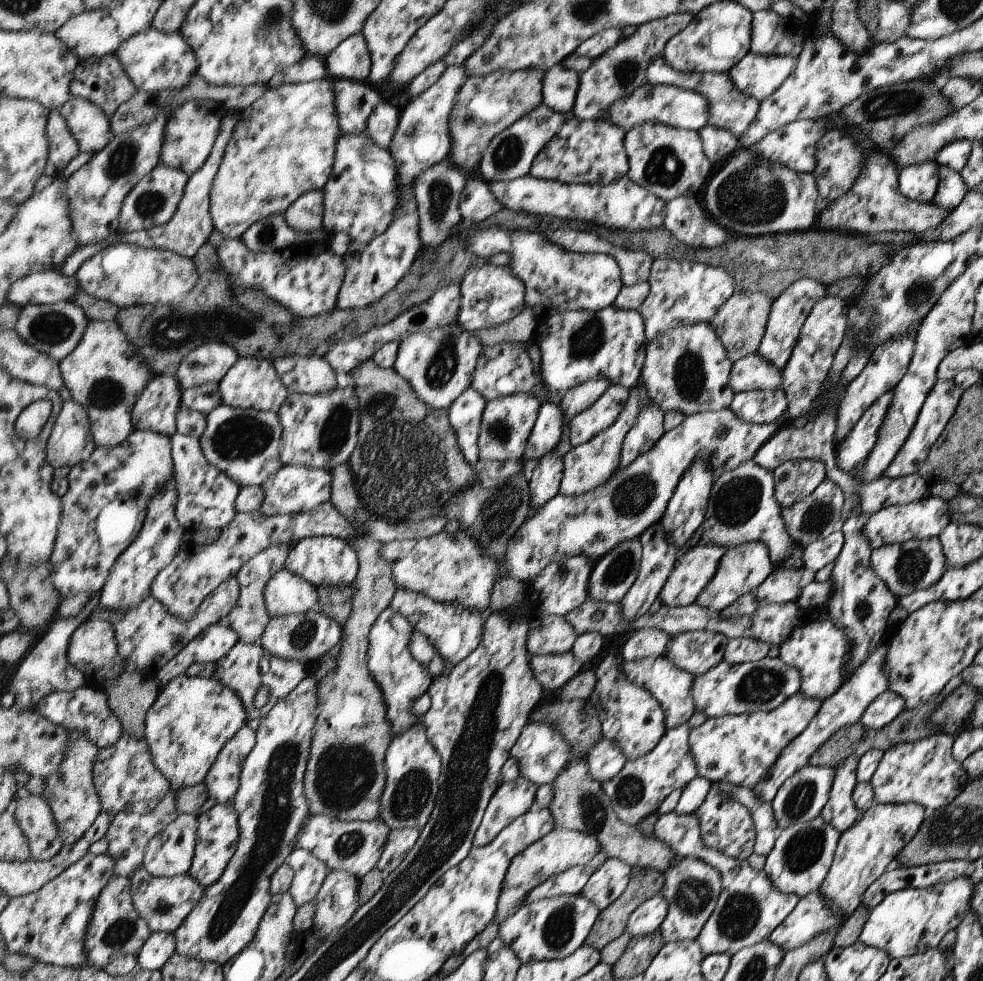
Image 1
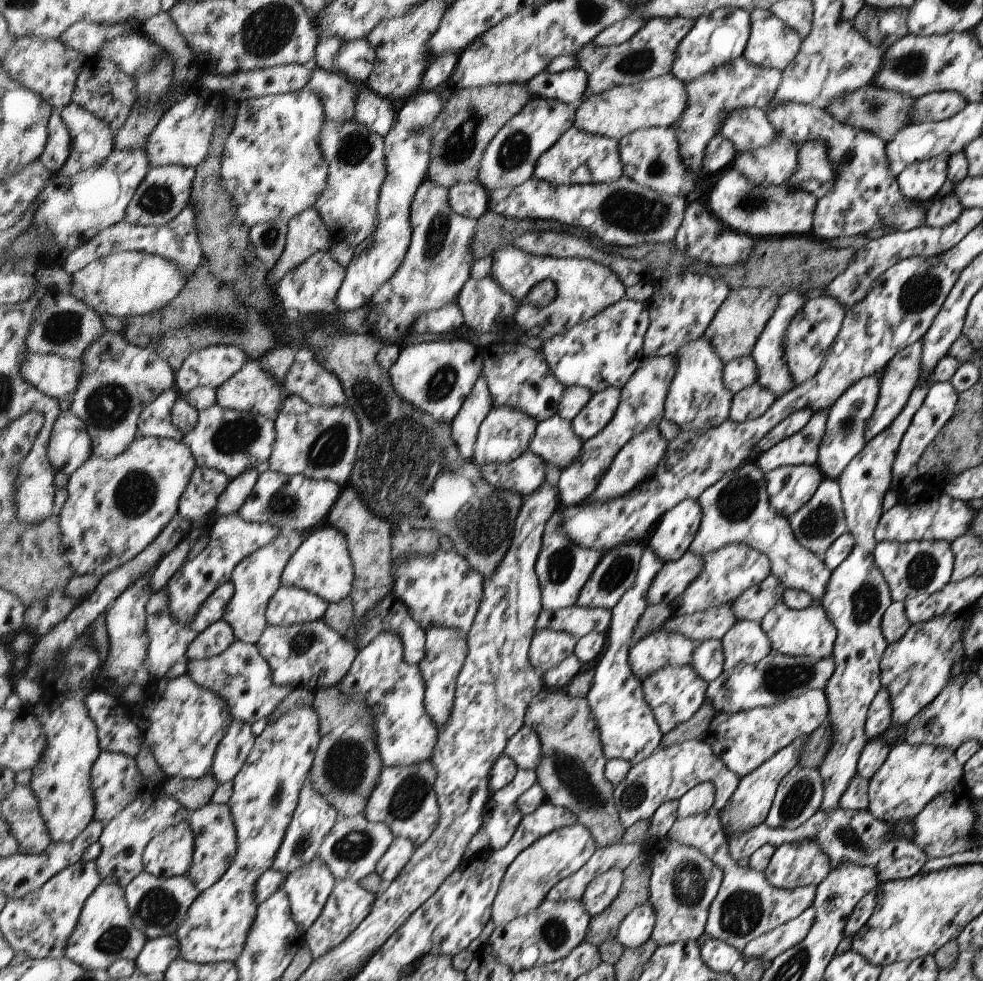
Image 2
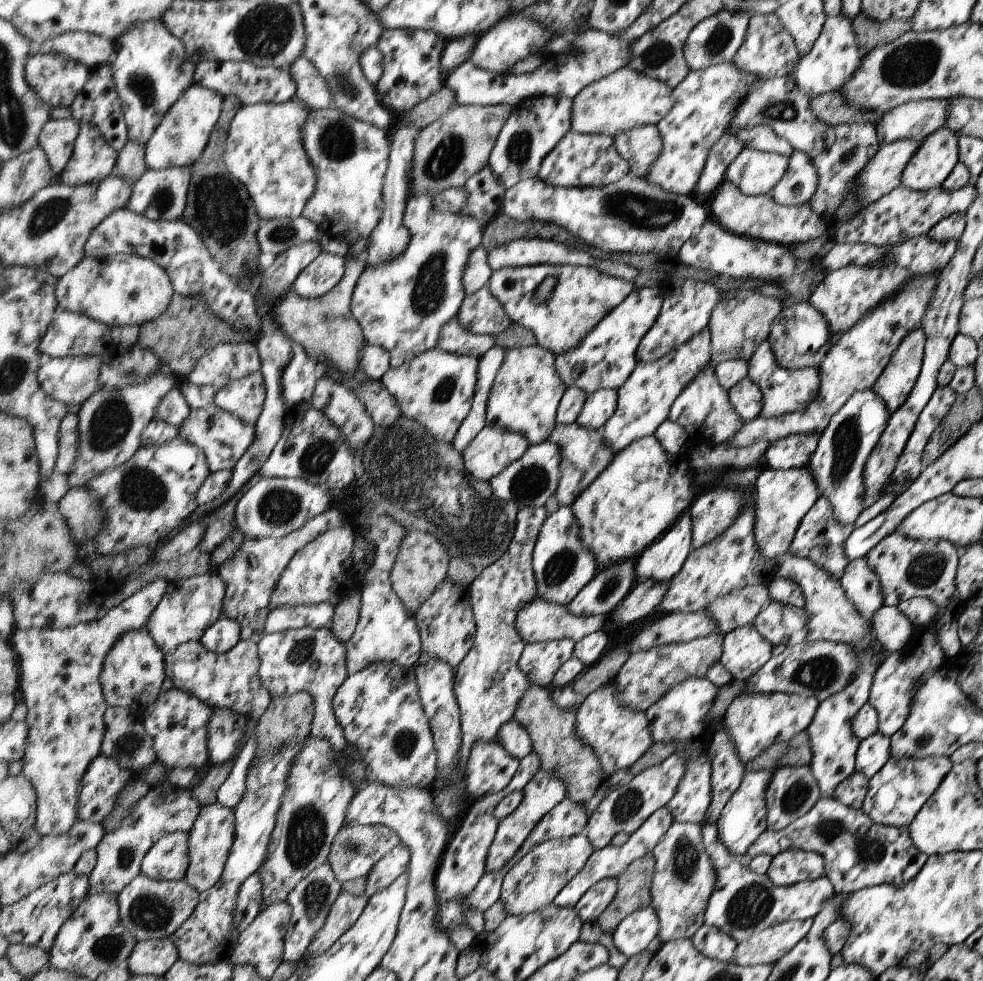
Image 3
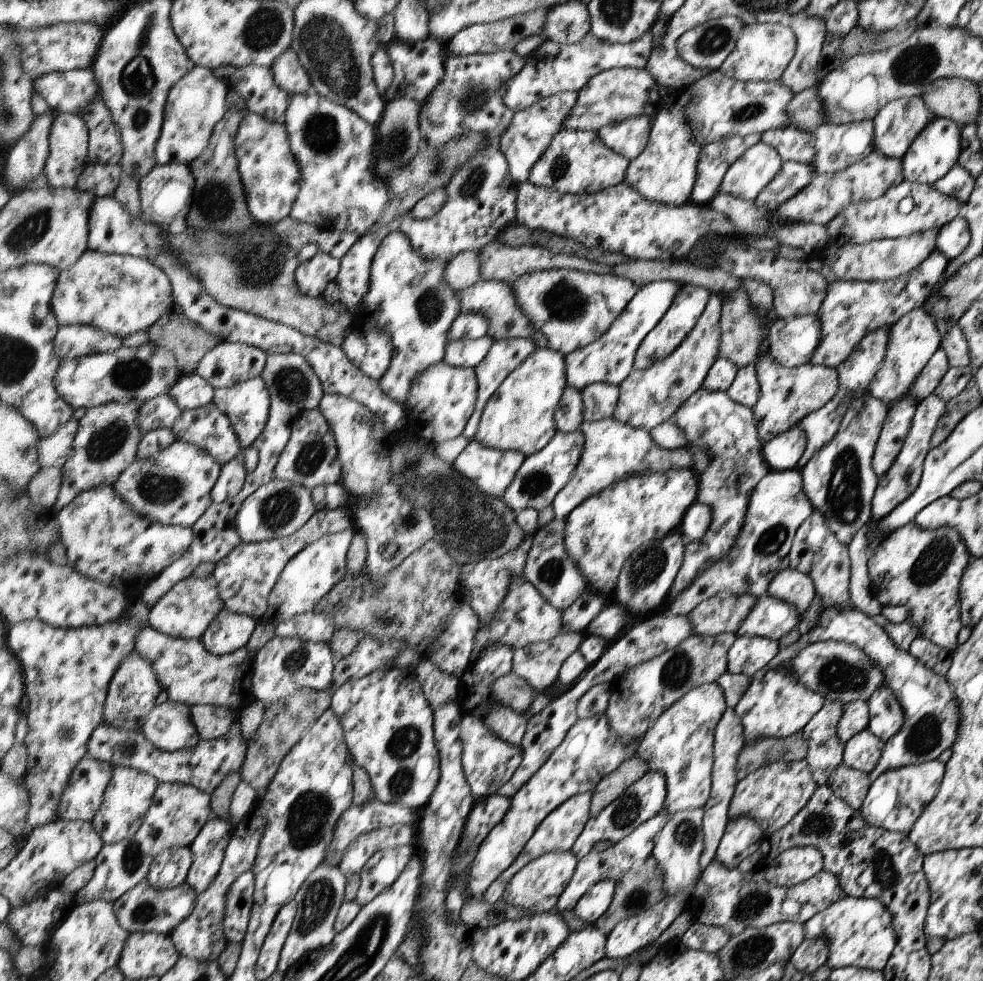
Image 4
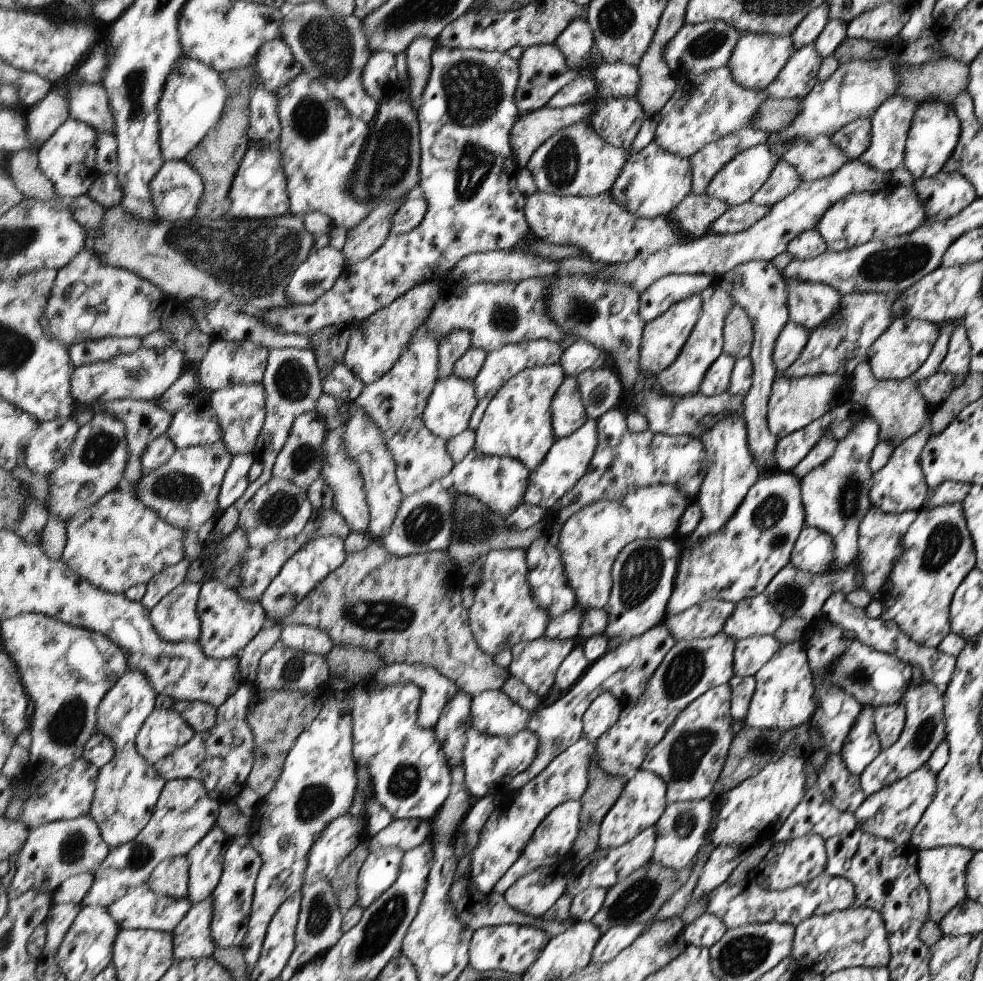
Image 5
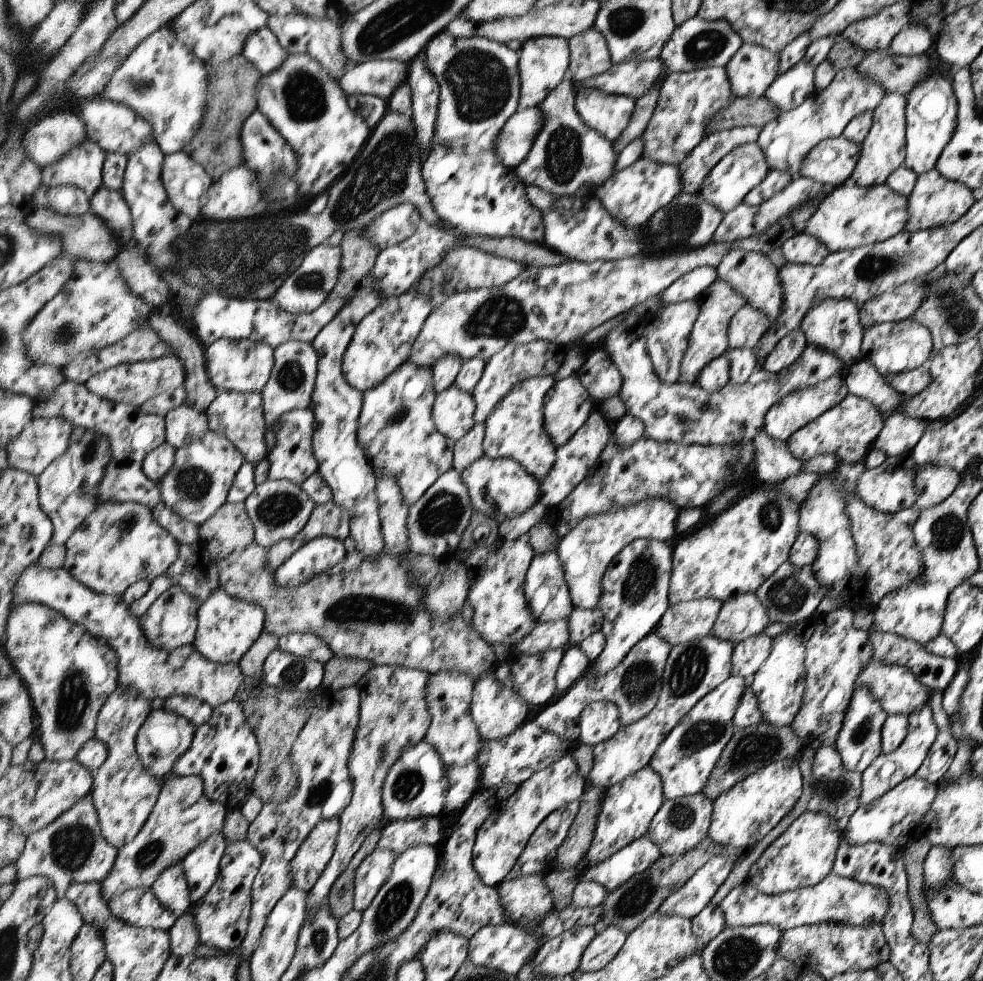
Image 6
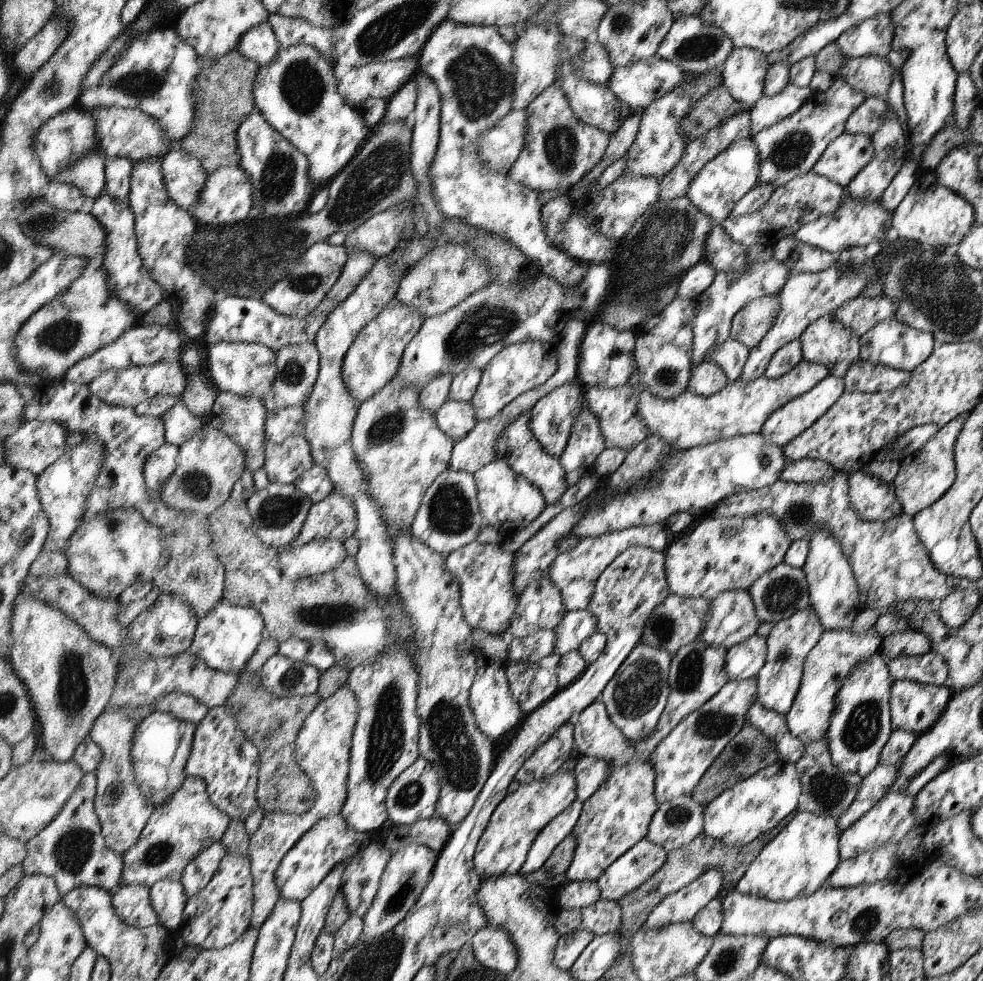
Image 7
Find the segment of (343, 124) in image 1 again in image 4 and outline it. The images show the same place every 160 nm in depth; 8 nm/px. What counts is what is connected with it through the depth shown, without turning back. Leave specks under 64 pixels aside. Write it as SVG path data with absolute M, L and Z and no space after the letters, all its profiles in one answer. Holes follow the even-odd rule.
M292 47L270 68L276 85L290 96L305 94L312 87L310 76L305 72Z

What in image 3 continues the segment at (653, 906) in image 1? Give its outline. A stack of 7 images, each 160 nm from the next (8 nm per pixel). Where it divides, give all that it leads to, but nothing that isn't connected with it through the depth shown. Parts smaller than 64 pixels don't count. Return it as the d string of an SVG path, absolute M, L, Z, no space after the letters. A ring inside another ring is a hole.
M652 906L630 915L615 931L614 946L626 957L645 951L660 935L660 915Z

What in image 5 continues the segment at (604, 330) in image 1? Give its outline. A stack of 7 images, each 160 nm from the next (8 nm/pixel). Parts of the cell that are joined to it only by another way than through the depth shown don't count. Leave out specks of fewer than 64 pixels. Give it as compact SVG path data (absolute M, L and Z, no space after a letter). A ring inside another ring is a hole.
M707 274L666 275L653 282L640 294L640 313L646 321L663 315L674 303L699 295L716 282L716 277ZM579 339L561 354L559 362L566 377L576 377L590 369L610 366L612 356L602 352L597 346Z

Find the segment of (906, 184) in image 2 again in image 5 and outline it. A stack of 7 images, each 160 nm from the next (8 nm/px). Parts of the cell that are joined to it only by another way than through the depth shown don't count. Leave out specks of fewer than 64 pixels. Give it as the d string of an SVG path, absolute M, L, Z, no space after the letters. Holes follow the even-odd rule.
M922 101L918 104L909 130L909 140L903 165L915 179L925 179L937 175L950 160L961 136L961 121L952 104L935 101Z

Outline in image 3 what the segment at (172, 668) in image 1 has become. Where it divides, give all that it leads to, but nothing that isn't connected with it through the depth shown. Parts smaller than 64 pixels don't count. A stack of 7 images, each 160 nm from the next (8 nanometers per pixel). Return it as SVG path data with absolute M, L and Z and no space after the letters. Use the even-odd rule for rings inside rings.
M223 616L200 640L202 646L211 652L226 653L241 641L241 625L236 620Z

